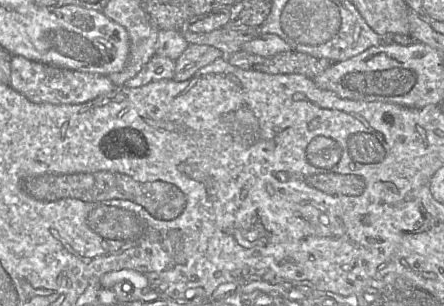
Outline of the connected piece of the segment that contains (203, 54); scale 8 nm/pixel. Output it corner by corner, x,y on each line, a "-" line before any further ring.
189,44
176,61
173,80
186,81
192,78
199,69
224,56
221,50
213,46

